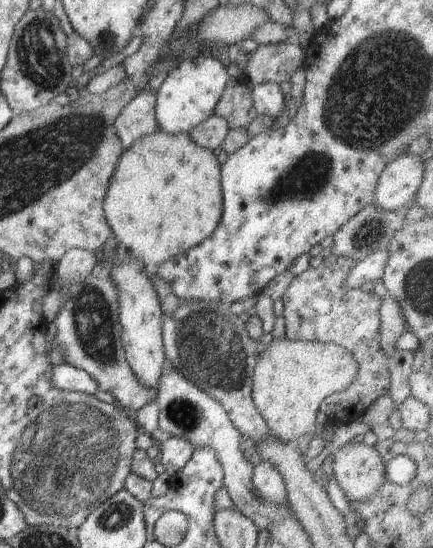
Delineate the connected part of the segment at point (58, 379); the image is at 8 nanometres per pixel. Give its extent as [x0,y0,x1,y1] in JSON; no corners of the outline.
[52,363,99,395]

